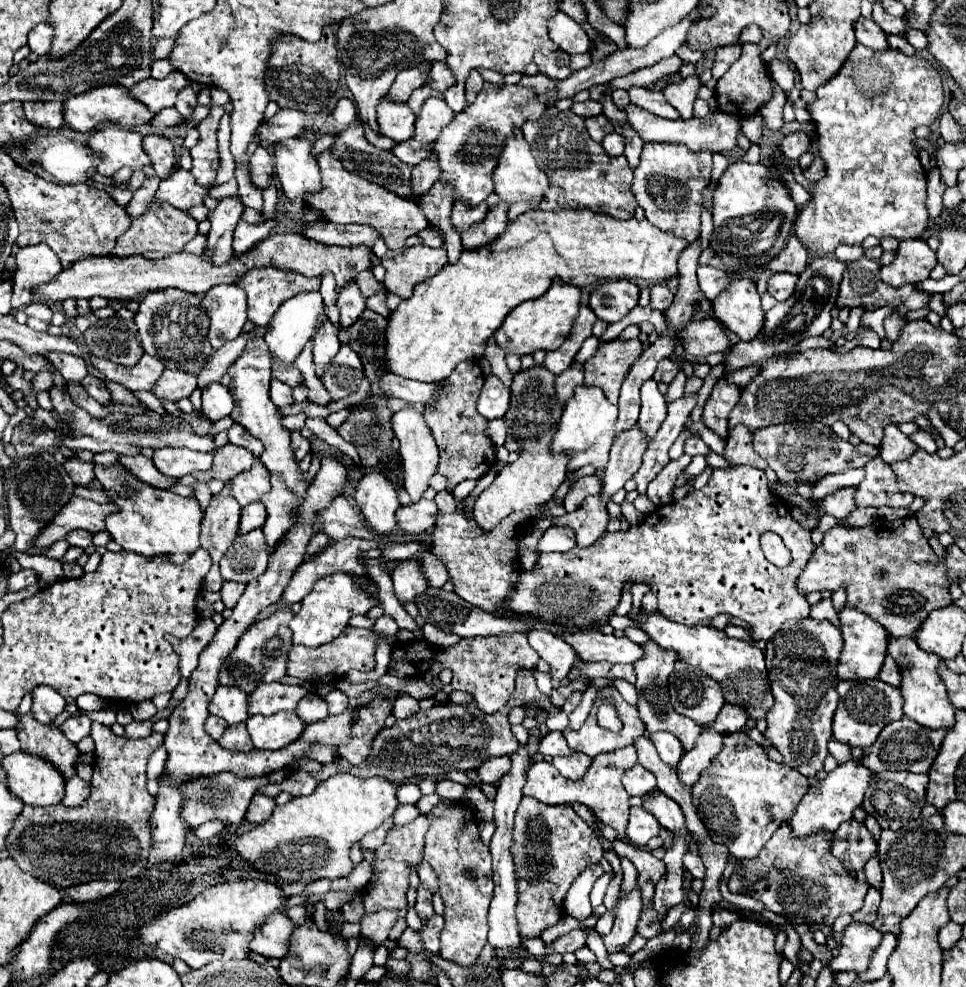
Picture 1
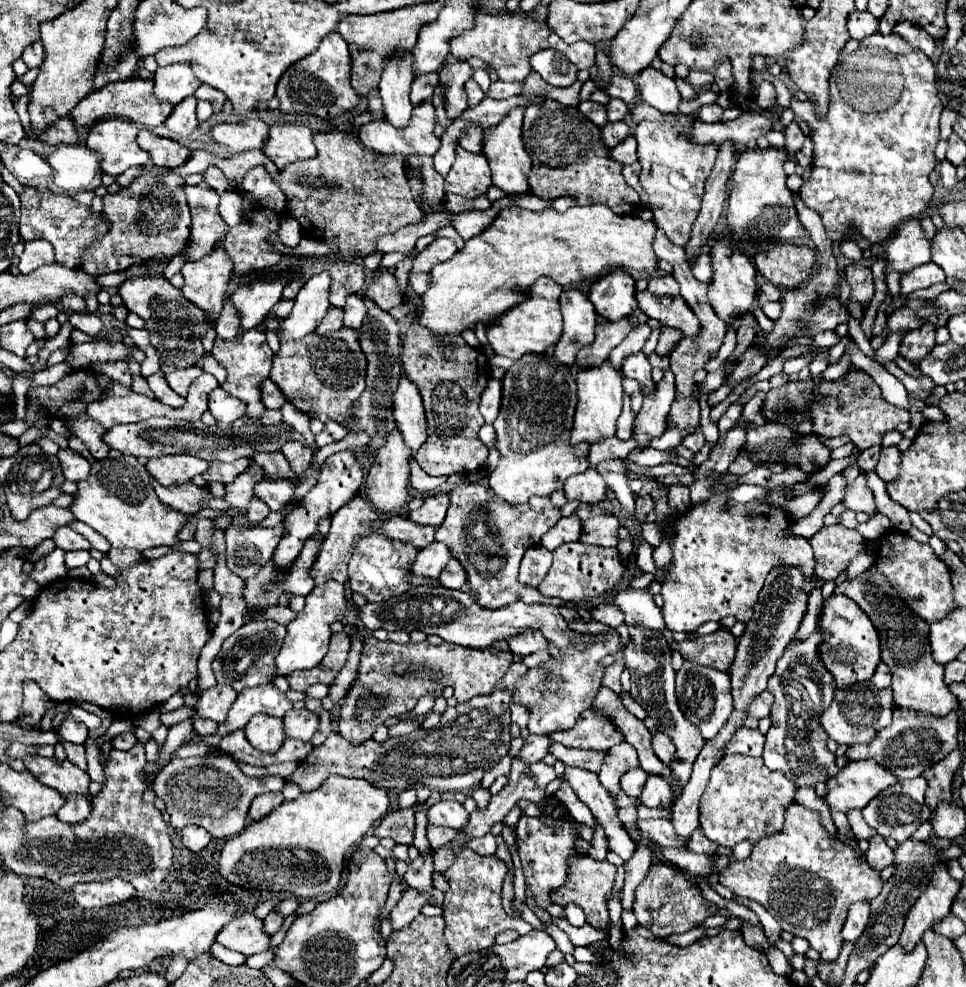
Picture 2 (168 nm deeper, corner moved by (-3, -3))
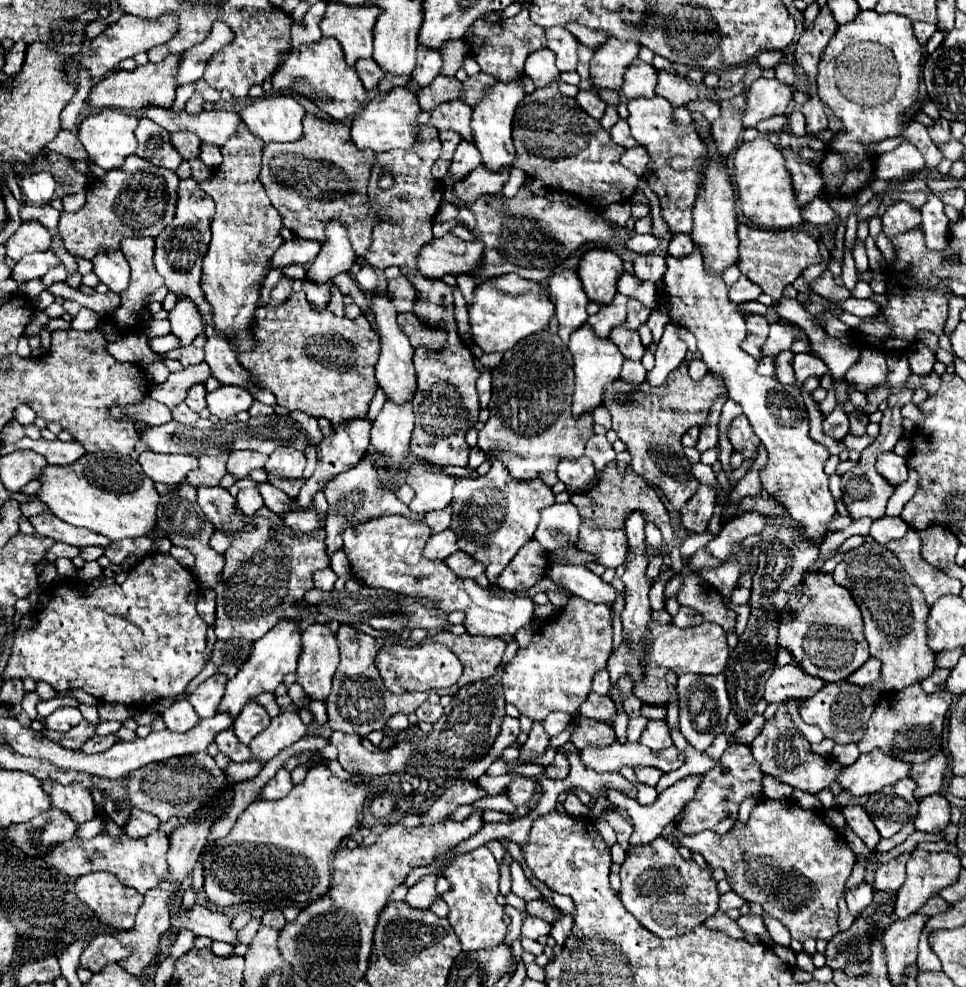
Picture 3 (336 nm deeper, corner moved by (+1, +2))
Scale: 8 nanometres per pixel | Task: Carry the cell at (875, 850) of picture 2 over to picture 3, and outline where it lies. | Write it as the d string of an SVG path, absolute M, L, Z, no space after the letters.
M843 806L841 812L843 812L845 820L847 820L847 826L865 842L865 846L869 850L875 850L881 836L877 832L877 828L873 826L869 814L863 810L863 806Z

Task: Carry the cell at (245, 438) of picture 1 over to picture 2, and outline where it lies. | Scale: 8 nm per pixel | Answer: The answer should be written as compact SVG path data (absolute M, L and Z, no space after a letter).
M277 451L277 453L255 453L253 461L259 463L265 469L265 473L271 473L279 479L289 479L291 483L297 481L297 475L291 471L291 467L289 467L289 463L281 451Z

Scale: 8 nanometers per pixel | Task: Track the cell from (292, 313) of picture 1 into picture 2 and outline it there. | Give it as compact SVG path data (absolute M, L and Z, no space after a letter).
M325 271L307 279L303 289L295 297L291 315L279 323L277 335L281 339L303 339L307 333L315 331L329 309L329 289L331 275L327 275Z

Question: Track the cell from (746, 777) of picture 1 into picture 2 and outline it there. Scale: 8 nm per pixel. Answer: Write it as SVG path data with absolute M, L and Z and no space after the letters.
M725 755L721 763L713 767L709 785L701 795L701 829L707 839L729 849L743 839L749 839L755 845L763 835L783 829L785 809L793 803L795 789L797 787L781 771L769 771L761 757Z

